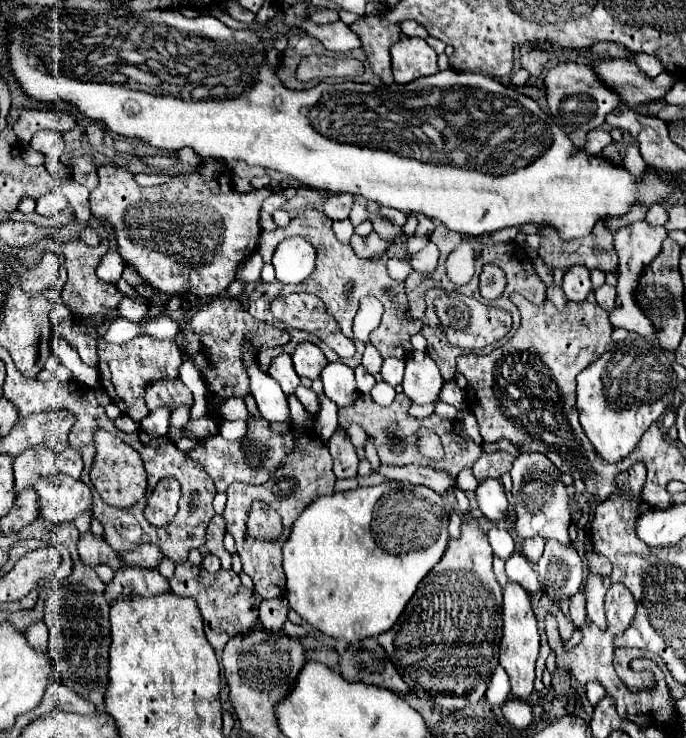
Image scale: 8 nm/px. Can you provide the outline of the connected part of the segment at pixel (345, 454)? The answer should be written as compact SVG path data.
M340 429L328 439L328 449L330 455L334 457L334 475L338 479L348 479L348 477L356 477L358 471L358 455L354 445L346 439L346 433L342 433Z

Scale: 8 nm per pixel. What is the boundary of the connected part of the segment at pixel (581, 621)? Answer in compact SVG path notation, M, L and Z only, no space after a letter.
M578 591L578 595L572 595L568 611L570 611L570 619L576 627L586 625L588 615L586 615L586 595L584 595L584 591Z

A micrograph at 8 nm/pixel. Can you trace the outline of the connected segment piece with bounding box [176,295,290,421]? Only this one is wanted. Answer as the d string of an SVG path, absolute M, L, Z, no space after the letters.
M218 295L214 297L204 309L200 309L194 317L190 317L190 321L180 327L178 333L178 347L182 349L182 357L192 359L196 363L196 367L200 369L206 385L208 385L208 413L220 421L220 417L216 415L216 405L218 401L238 395L244 397L250 389L248 389L248 375L242 363L242 341L244 337L252 337L252 343L256 349L260 349L262 345L274 347L274 345L284 345L290 341L288 331L278 329L274 325L266 325L266 323L258 323L252 319L252 315L242 307L242 303L232 301L230 297Z

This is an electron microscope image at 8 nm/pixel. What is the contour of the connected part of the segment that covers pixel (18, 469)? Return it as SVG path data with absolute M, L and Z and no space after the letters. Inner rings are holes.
M32 445L28 451L22 451L14 459L14 479L16 479L16 491L28 489L36 483L40 475L56 475L56 455L54 451L48 451L48 445Z

